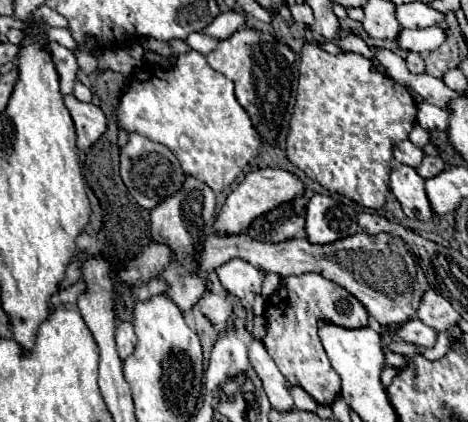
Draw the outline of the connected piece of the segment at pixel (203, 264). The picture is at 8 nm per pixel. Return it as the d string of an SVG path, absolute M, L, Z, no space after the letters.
M383 232L375 236L361 236L363 238L343 238L333 244L315 246L309 240L263 244L259 240L253 240L249 234L211 234L201 240L201 250L197 252L197 272L211 272L233 258L247 260L255 268L263 272L275 272L283 278L291 274L319 272L335 284L343 286L347 292L351 292L381 326L399 326L415 314L419 300L427 290L425 274L401 238Z

